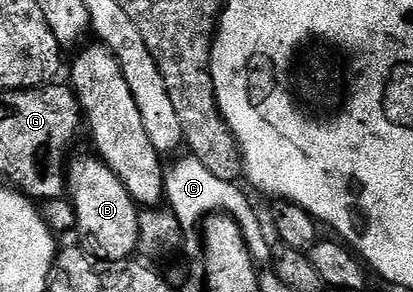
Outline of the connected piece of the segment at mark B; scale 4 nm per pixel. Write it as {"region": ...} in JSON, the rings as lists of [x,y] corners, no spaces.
{"region":[[[97,156],[75,158],[67,166],[67,194],[73,197],[77,230],[85,237],[84,245],[89,253],[106,262],[130,261],[139,244],[139,206],[105,161]]]}

